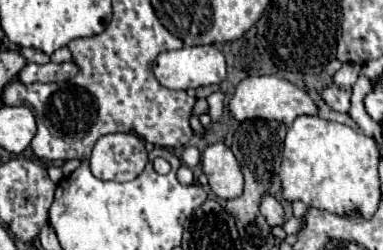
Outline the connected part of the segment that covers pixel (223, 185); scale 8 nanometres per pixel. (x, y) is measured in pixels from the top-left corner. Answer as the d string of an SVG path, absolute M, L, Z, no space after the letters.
M213 143L203 151L203 171L211 191L221 199L233 199L243 193L241 167L225 143Z

